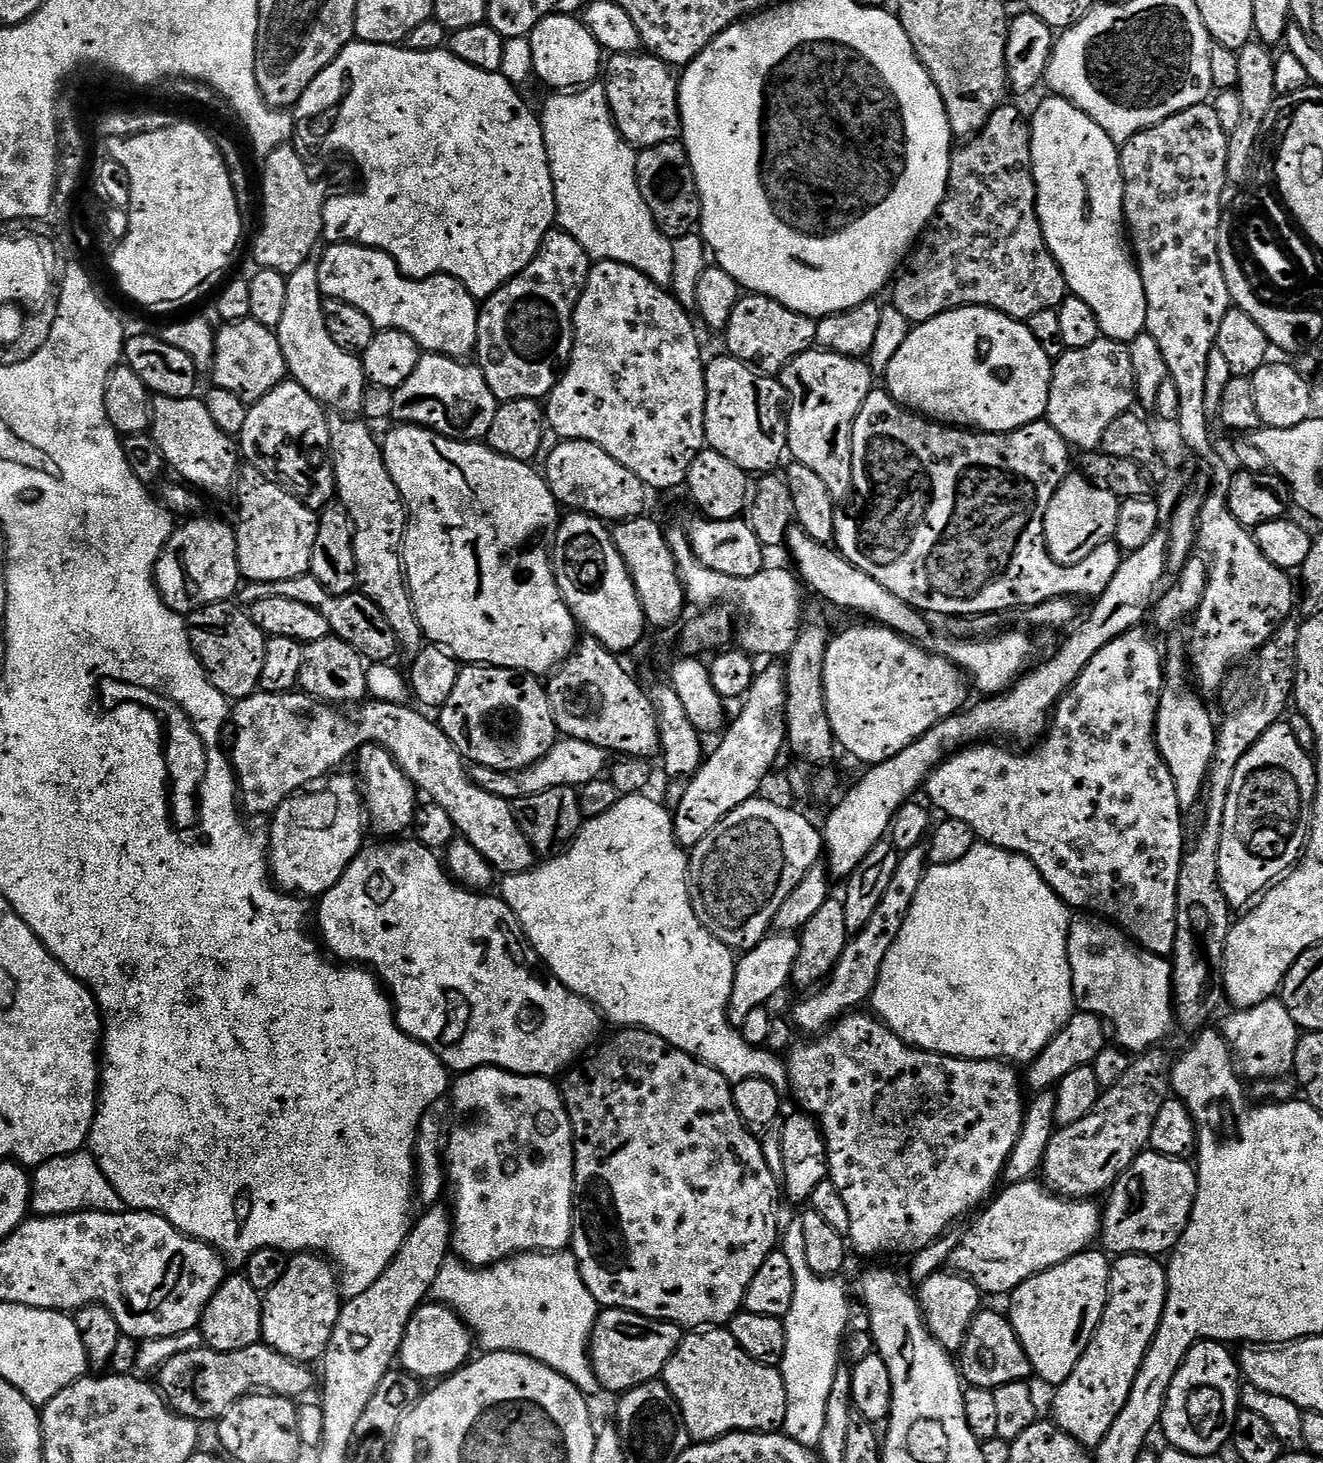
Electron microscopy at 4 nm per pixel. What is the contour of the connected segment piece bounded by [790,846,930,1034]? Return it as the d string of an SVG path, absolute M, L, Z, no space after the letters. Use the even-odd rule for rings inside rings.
M921 846L901 855L898 870L894 870L894 879L890 881L882 902L874 909L870 922L861 932L849 939L846 950L842 950L842 958L838 958L838 966L834 966L827 981L815 989L805 1000L800 1000L793 1010L790 1020L801 1033L819 1034L832 1027L842 1016L867 1005L872 999L872 992L878 982L878 974L882 970L882 962L886 962L886 954L890 954L890 946L902 931L906 922L906 914L910 914L910 906L914 906L914 898L918 895L918 886L926 878L929 870L927 847Z

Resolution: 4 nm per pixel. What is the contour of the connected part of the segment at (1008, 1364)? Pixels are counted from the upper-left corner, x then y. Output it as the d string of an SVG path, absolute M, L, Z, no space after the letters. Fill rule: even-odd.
M981 1310L974 1318L974 1322L966 1334L966 1342L960 1347L958 1353L958 1367L963 1383L974 1388L995 1390L998 1386L1006 1386L1006 1382L1018 1382L1019 1380L1028 1382L1034 1376L1030 1358L1014 1330L1011 1319L1005 1313L1003 1316L1000 1312L988 1312L988 1310Z

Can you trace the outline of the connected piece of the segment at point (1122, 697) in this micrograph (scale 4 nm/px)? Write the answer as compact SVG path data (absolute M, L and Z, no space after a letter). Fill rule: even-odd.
M1144 626L1131 628L1126 634L1114 638L1114 642L1102 646L1102 650L1090 658L1086 670L1082 670L1080 677L1056 705L1050 717L1050 727L1043 739L1033 747L1037 747L1033 752L1011 752L1008 748L999 748L996 742L981 742L961 748L956 755L948 757L928 775L926 793L932 799L931 807L937 813L944 812L940 814L949 820L966 822L966 826L970 826L970 830L974 830L974 834L983 843L1026 857L1065 904L1112 921L1139 944L1143 951L1168 958L1171 957L1176 941L1176 895L1178 874L1186 847L1186 824L1184 828L1185 817L1180 811L1178 794L1174 794L1174 778L1170 778L1170 770L1166 762L1162 762L1162 754L1156 745L1156 715L1164 689L1164 657L1161 645L1160 648L1156 645L1155 638L1146 629Z

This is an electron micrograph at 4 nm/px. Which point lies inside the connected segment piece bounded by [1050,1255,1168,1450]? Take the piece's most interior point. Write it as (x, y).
(1085, 1406)

